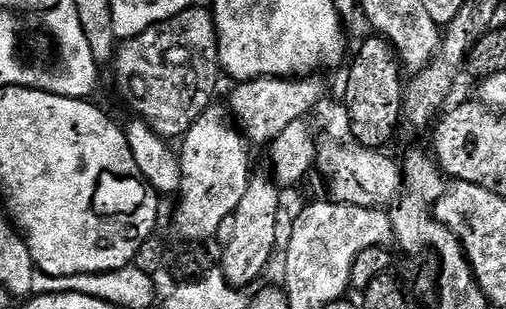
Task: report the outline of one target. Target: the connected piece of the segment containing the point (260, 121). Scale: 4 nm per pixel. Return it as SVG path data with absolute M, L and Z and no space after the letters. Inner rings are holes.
M317 76L302 78L253 78L240 82L231 94L231 110L238 129L252 145L270 145L289 124L308 117L321 99L326 97L325 84ZM308 114L308 116L307 116Z

